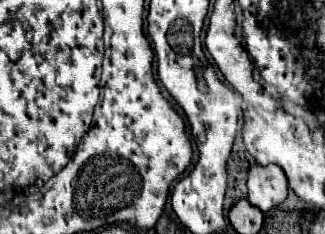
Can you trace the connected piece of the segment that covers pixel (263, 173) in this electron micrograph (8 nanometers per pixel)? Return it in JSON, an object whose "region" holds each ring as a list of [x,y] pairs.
{"region":[[[275,164],[271,166],[253,166],[249,170],[249,202],[261,212],[269,212],[273,206],[287,200],[289,186],[283,170]]]}

